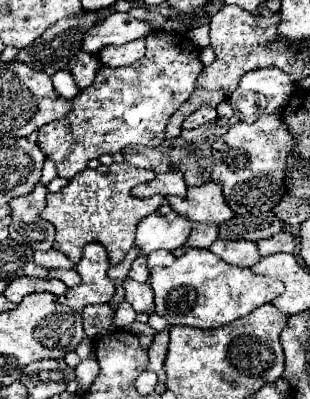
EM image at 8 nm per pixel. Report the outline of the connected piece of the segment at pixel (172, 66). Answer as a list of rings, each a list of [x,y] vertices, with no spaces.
[[[154,30],[146,38],[146,54],[136,64],[130,66],[118,66],[110,68],[104,66],[96,72],[96,78],[90,88],[84,88],[78,92],[78,96],[72,100],[72,110],[58,118],[48,122],[38,130],[38,146],[56,164],[58,176],[72,180],[78,172],[82,172],[92,158],[100,158],[102,154],[116,154],[124,146],[130,144],[144,144],[144,146],[158,146],[164,142],[164,128],[168,118],[176,112],[176,108],[186,102],[194,90],[196,78],[202,72],[204,64],[200,62],[200,48],[192,44],[192,40],[182,32],[166,32],[166,30]]]

